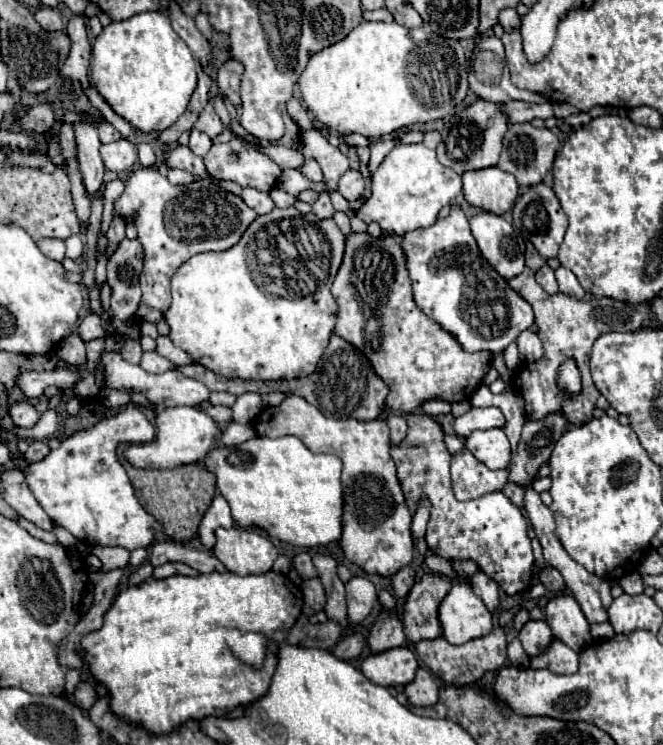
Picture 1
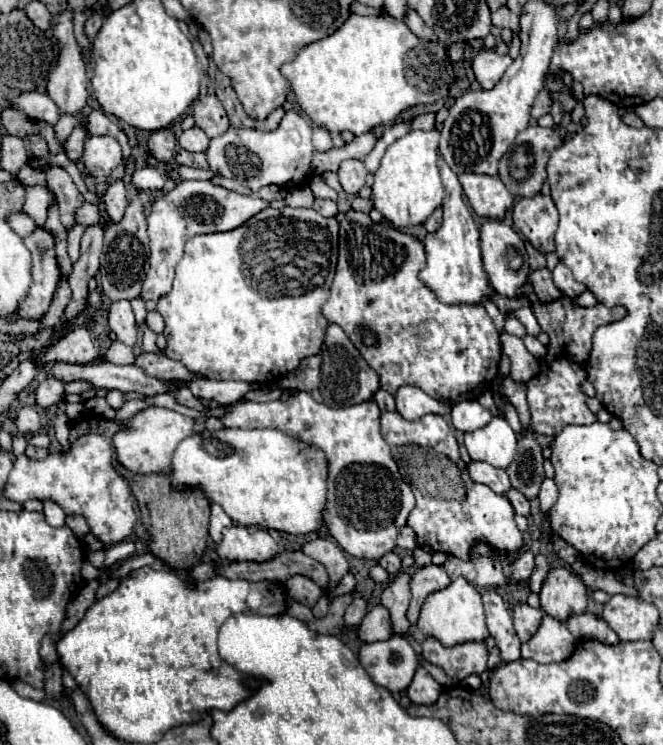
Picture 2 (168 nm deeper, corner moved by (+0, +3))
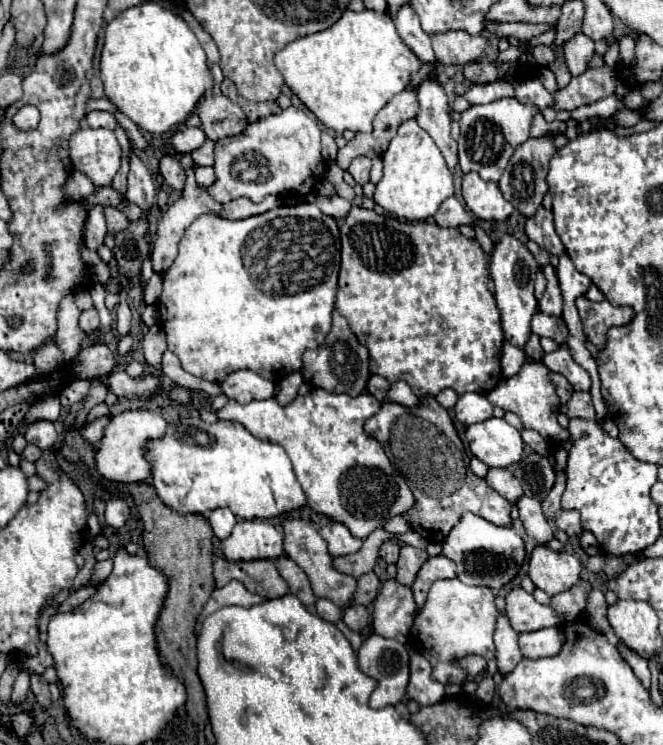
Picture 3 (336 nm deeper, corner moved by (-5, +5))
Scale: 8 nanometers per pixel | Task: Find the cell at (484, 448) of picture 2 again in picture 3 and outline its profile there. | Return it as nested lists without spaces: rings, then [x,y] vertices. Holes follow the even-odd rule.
[[[490,418],[468,426],[466,440],[476,458],[496,468],[508,468],[518,462],[524,450],[520,432],[502,418]]]

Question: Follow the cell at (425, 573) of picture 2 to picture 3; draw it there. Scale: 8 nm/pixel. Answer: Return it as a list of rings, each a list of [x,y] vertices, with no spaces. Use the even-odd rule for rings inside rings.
[[[444,554],[434,556],[434,558],[428,558],[426,564],[420,568],[420,572],[416,576],[416,582],[412,586],[414,602],[416,602],[416,608],[418,610],[424,606],[426,594],[428,594],[430,586],[436,580],[442,580],[442,578],[456,578],[456,564],[452,560],[448,560]]]

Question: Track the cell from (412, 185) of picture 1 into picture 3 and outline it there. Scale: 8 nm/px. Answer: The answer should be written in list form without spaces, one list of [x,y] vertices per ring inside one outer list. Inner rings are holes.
[[[414,118],[406,120],[398,128],[398,134],[392,138],[388,150],[382,154],[382,160],[384,176],[376,184],[374,202],[398,218],[410,222],[430,220],[440,208],[440,204],[454,194],[452,172],[446,168],[446,162],[434,140],[428,136],[426,130],[418,126]]]

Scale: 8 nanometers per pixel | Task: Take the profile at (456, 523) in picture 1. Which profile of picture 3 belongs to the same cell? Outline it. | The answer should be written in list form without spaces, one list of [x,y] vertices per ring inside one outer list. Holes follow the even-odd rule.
[[[432,396],[422,398],[422,406],[418,408],[406,408],[400,406],[396,402],[384,402],[382,410],[378,414],[374,414],[368,422],[366,422],[366,432],[370,432],[370,436],[374,436],[376,440],[380,440],[380,444],[384,446],[388,458],[392,460],[392,464],[402,472],[402,476],[406,478],[410,490],[414,492],[416,504],[410,508],[410,512],[404,514],[404,520],[410,524],[410,528],[414,532],[418,532],[428,544],[438,544],[444,542],[448,532],[462,520],[462,516],[466,512],[474,512],[478,516],[482,516],[484,520],[496,524],[496,526],[512,526],[512,518],[510,518],[510,508],[512,504],[504,498],[498,496],[498,492],[494,492],[484,478],[478,478],[466,464],[464,464],[464,446],[462,440],[446,412],[446,408],[442,408]]]

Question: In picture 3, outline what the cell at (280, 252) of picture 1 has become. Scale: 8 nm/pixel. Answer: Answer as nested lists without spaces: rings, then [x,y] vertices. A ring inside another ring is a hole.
[[[296,204],[296,206],[280,206],[270,212],[264,212],[260,216],[250,216],[244,220],[222,220],[218,216],[200,216],[190,224],[186,230],[178,258],[174,260],[170,272],[164,276],[164,288],[158,300],[158,312],[160,312],[160,324],[168,338],[168,350],[174,352],[182,368],[190,372],[196,378],[216,382],[220,384],[230,372],[236,370],[252,370],[260,376],[266,376],[272,382],[284,380],[288,374],[298,372],[302,368],[302,354],[304,350],[316,350],[324,338],[330,332],[332,326],[332,310],[336,300],[336,286],[338,286],[338,270],[340,270],[340,232],[334,218],[322,214],[314,204]]]

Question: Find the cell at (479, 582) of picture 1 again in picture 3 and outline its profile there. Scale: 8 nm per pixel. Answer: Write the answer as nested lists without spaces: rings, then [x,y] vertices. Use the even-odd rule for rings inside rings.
[[[498,612],[496,630],[494,630],[494,644],[496,644],[498,670],[502,674],[512,672],[516,668],[516,664],[522,660],[522,652],[518,648],[518,632],[512,628],[506,612]]]

